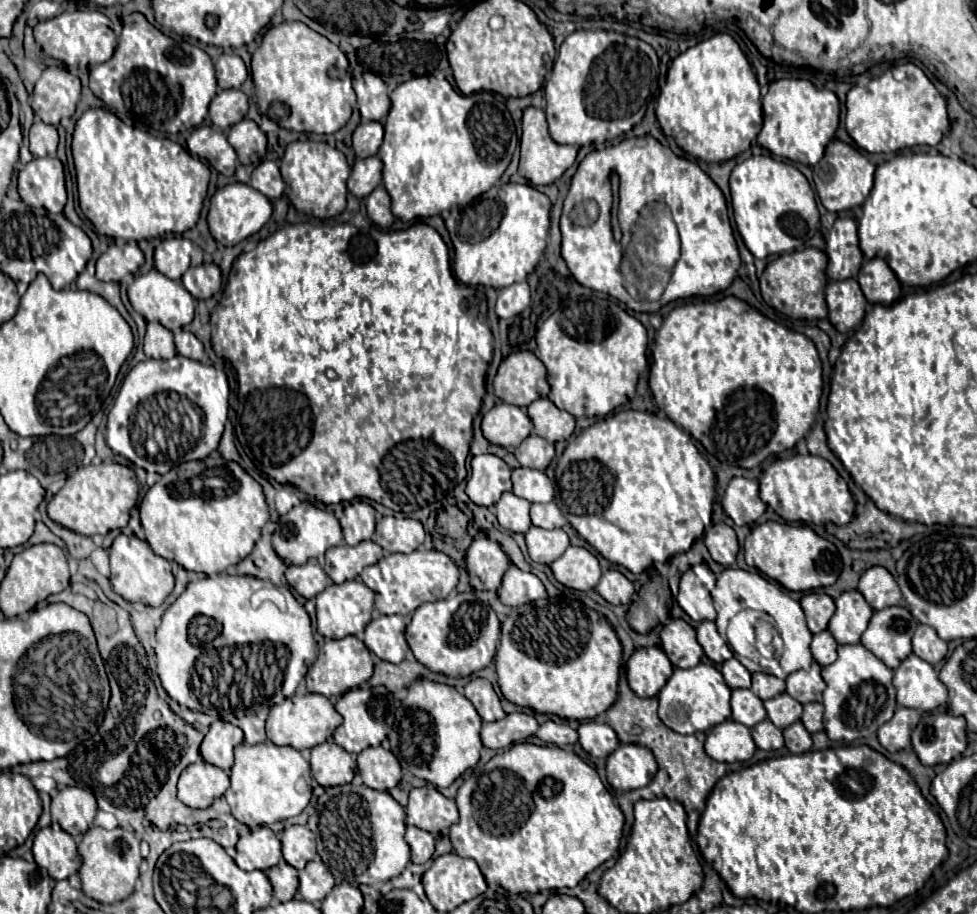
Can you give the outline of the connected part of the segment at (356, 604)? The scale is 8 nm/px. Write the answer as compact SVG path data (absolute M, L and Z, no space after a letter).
M347 580L343 584L329 584L317 596L317 632L325 638L345 638L349 634L361 634L372 620L375 592L363 582Z

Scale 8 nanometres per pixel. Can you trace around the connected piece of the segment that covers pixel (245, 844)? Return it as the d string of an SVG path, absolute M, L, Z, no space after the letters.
M267 826L239 838L235 862L241 870L267 870L281 858L281 842Z

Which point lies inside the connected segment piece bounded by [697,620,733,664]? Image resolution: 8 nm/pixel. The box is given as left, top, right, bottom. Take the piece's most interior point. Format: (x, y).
(715, 647)

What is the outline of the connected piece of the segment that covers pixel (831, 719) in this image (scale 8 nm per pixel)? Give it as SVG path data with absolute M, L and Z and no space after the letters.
M843 644L837 648L837 654L839 658L833 664L823 666L823 680L827 682L827 690L823 692L825 732L831 740L845 742L873 736L883 722L891 720L891 714L897 708L895 688L891 682L893 670L863 648L863 644Z

